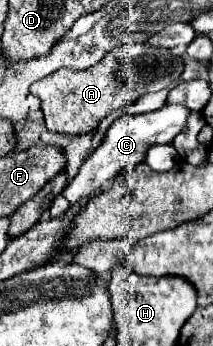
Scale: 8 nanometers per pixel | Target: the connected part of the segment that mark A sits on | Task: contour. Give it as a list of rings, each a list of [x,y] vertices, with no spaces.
[[[149,43],[121,45],[113,49],[97,67],[83,71],[59,69],[53,75],[31,85],[33,95],[41,99],[45,125],[53,133],[87,135],[93,133],[103,117],[111,111],[131,105],[151,91],[173,87],[183,73],[183,59],[175,57],[169,49],[151,47]]]

